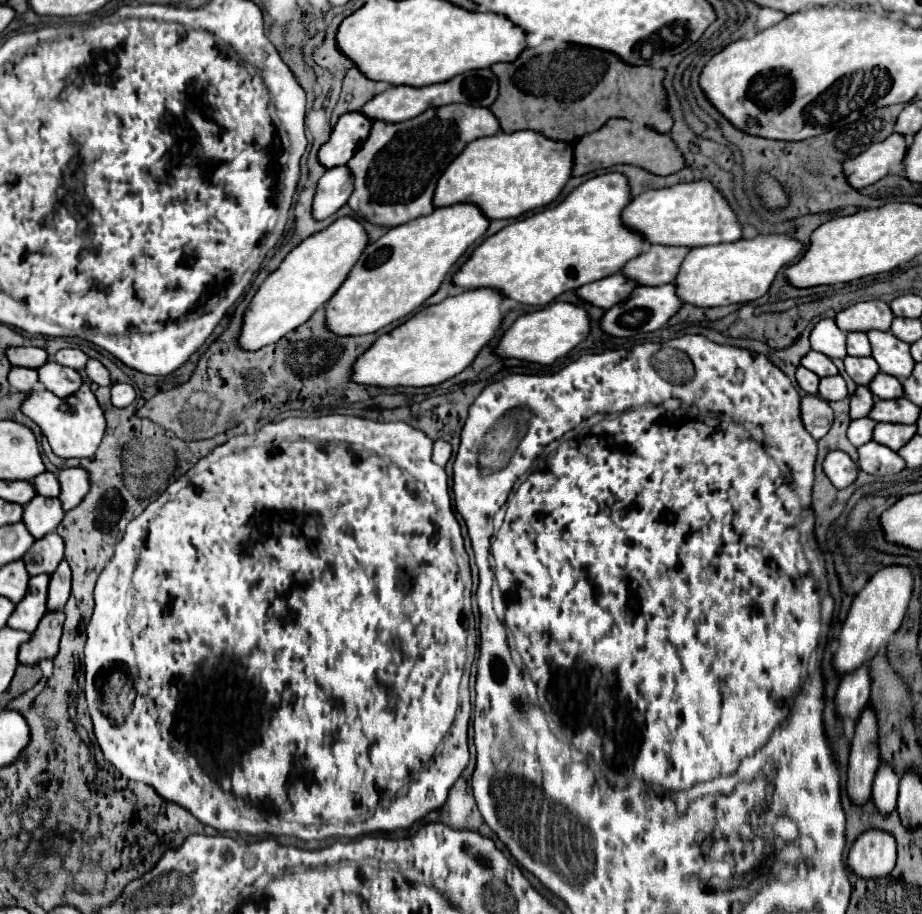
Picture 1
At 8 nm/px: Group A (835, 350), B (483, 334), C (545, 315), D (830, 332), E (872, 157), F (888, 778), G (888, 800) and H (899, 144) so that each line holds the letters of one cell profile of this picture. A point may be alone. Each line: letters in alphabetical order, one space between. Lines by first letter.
A D
B
C
E H
F G

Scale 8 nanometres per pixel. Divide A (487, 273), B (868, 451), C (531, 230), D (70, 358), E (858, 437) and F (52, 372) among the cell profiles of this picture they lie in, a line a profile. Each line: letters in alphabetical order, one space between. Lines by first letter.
A C
B
D
E
F

